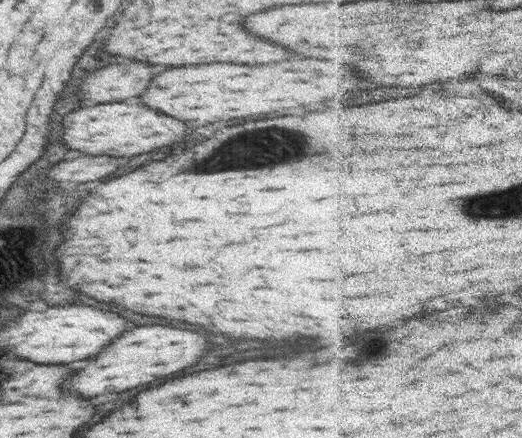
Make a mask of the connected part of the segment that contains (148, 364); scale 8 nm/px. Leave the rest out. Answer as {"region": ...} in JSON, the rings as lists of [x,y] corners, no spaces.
{"region":[[[142,326],[120,334],[112,344],[108,344],[100,354],[88,358],[86,366],[76,368],[72,378],[64,384],[64,390],[72,394],[82,394],[82,398],[100,396],[106,392],[130,390],[154,380],[162,380],[174,372],[180,372],[196,364],[210,344],[204,336],[188,330],[168,328],[168,326]]]}

